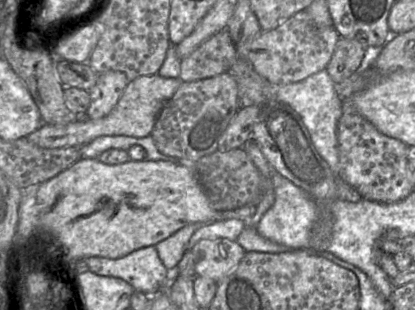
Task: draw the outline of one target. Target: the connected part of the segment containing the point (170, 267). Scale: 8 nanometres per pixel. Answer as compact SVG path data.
M193 223L184 226L168 238L155 245L159 258L168 271L175 272L186 251L186 245L189 239L202 225L202 223Z

